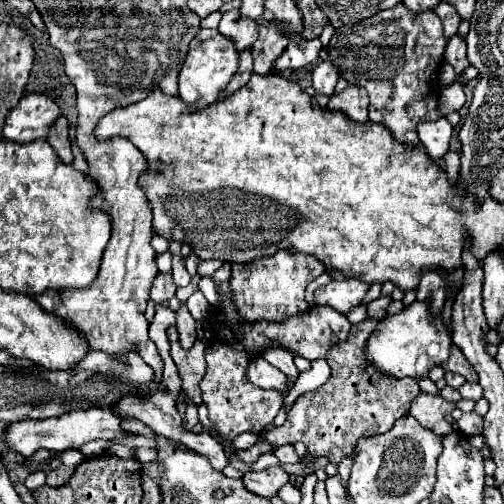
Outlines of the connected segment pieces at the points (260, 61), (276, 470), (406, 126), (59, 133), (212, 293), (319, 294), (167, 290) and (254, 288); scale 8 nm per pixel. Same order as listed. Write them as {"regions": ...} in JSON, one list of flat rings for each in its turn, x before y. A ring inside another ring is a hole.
{"regions":[[[259,26,259,38,251,46,253,60,255,60,255,74,269,74,275,58,281,56,289,40,277,32,273,26]],[[271,466,265,468,261,472,245,472,243,474,243,484,249,492,257,494,257,496,277,496,277,490,289,482,287,472,281,466]],[[397,4,363,22,335,30,329,42,329,58,349,84,367,88,371,98,369,120,385,124,397,142,415,146,419,144,415,126,441,118,437,110,439,96,433,94,439,92,437,76,445,44,441,20,433,10,409,14,403,4]],[[59,118,57,124,51,130,49,142,53,146,53,150,57,152,57,156,65,162,65,164,73,164,73,152,71,152,71,140,69,140,69,126,65,118]],[[203,276,198,287,212,306,219,305,219,292,217,292,215,283,210,276]],[[355,278,331,280,329,284,315,290,315,302,319,306,329,306,341,314,347,314,351,308,361,304,367,290,369,290,369,284]],[[157,274,151,284,151,300,161,304,163,300,169,300,175,296,177,286,171,280,171,274]],[[277,252,275,256,259,258,257,262,251,262,249,266,231,266,231,288,235,296,235,304,239,308,239,314,249,320,269,320,269,322,281,322,289,316,303,314,309,310,309,304,305,302,303,294,311,280,321,276,325,272,325,266,313,256,307,254,289,254,289,252]]]}

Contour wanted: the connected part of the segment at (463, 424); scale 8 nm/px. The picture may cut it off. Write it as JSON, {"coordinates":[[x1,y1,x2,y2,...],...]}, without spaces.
{"coordinates":[[467,412,467,414,461,414,461,418,457,420,457,426,467,436,481,434,481,430,483,430,483,418,477,416,475,412]]}

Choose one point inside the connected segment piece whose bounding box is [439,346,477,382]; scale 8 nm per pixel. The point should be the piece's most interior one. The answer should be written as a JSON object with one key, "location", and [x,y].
{"location":[456,363]}

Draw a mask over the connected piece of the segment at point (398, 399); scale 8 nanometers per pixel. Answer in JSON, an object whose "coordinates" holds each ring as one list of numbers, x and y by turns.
{"coordinates":[[363,320,351,328,345,342,329,348,325,356,327,364,331,366,329,380,321,388,299,396,293,408,287,412,283,426,261,434,273,448,303,442,311,456,327,456,329,462,339,464,355,450,361,436,385,434,393,428,395,420,403,418,409,412,409,402,421,392,417,380,377,378,377,374,369,374,369,370,365,370,365,364,361,362,361,358,365,358,365,342,375,326,375,320]]}

